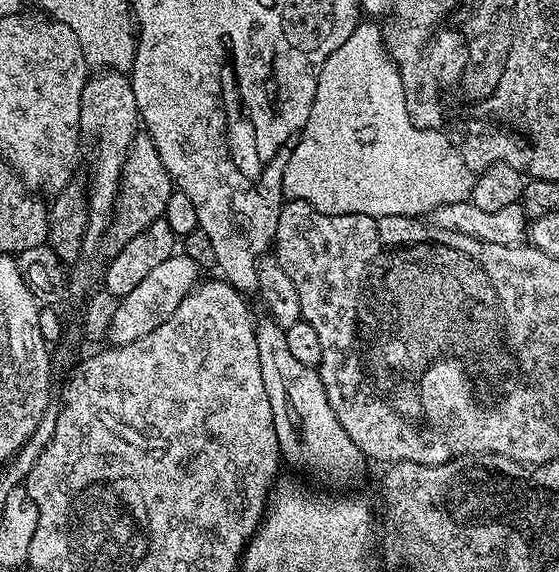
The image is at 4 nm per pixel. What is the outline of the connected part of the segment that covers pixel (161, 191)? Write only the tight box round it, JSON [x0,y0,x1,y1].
[101,135,173,258]

